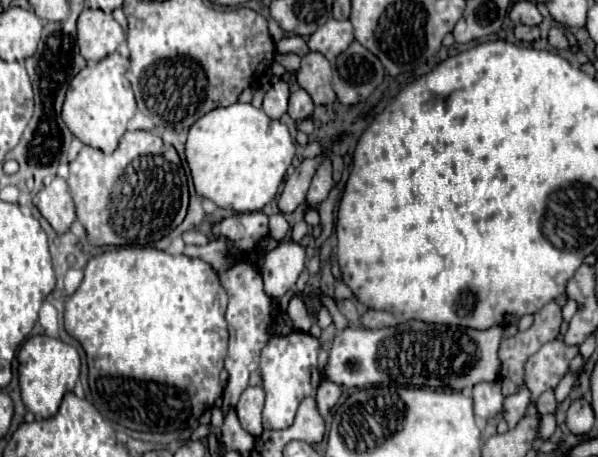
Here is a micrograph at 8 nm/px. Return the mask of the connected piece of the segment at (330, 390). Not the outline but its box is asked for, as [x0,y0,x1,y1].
[316,381,342,415]

